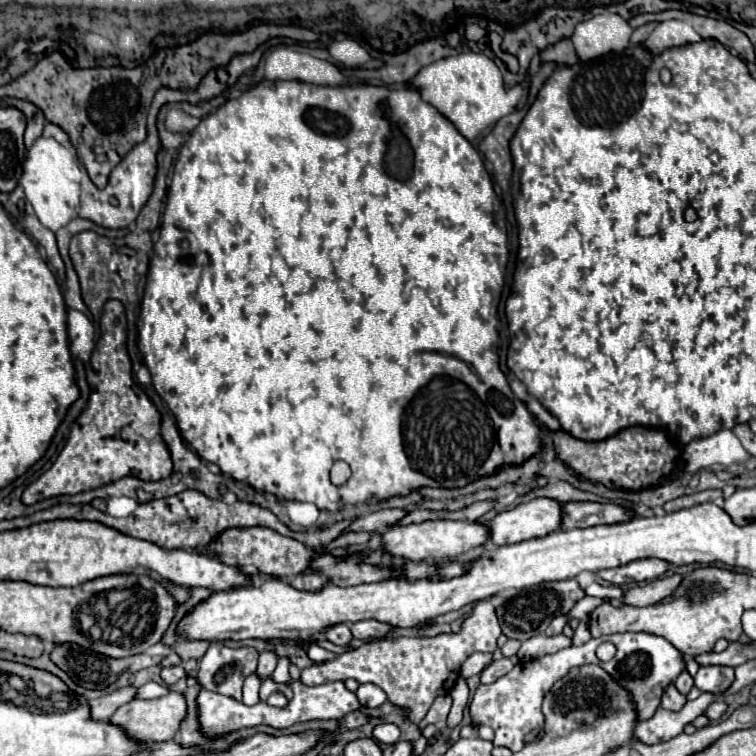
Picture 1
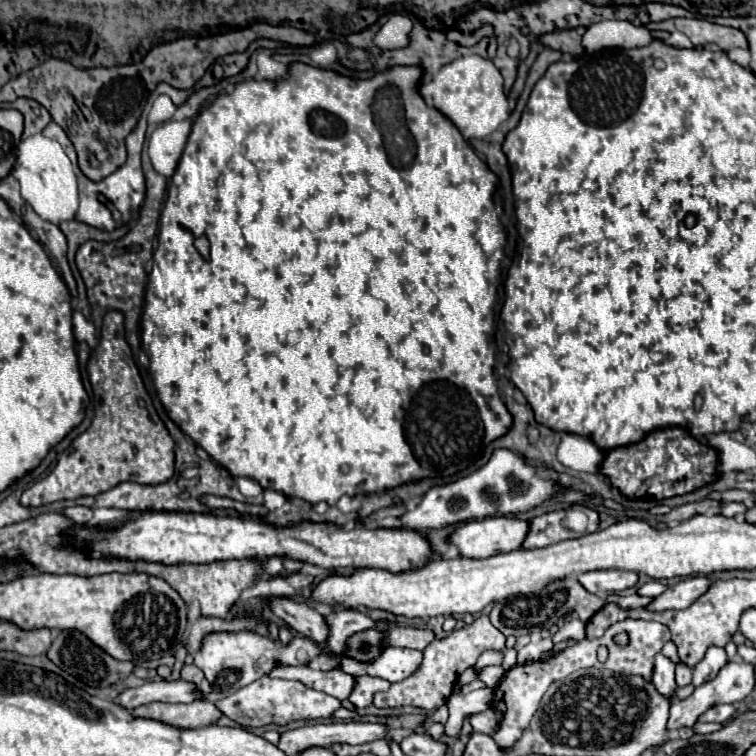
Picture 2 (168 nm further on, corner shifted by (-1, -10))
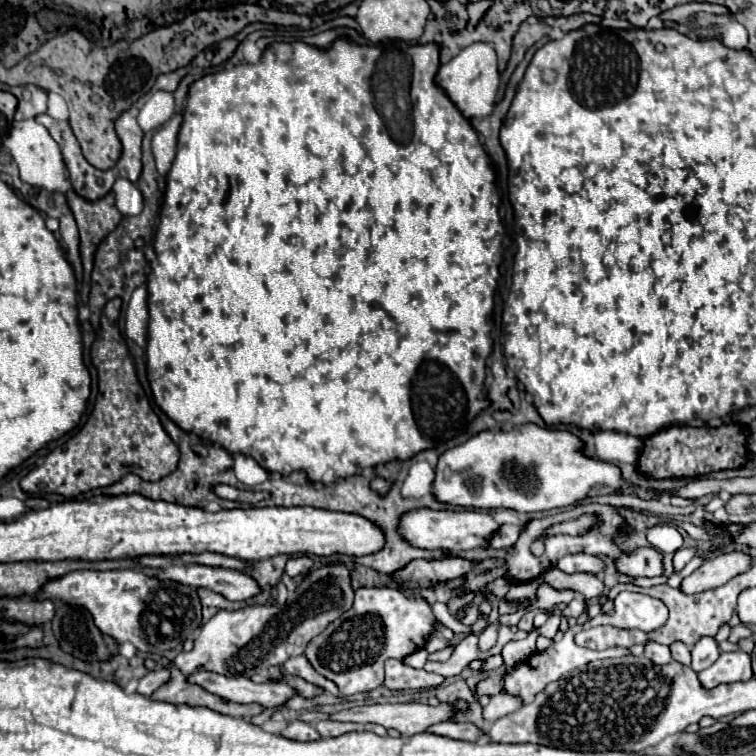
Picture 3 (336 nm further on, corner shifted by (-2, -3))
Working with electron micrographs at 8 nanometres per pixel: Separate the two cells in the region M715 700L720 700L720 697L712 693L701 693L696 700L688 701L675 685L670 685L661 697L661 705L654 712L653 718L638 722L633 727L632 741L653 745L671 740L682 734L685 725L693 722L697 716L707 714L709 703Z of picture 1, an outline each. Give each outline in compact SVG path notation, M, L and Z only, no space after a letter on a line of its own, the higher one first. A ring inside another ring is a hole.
M670 685L669 688L666 688L665 694L661 697L660 707L663 707L665 710L670 710L671 712L679 712L687 702L688 698L678 692L675 685Z
M701 693L696 700L688 701L679 712L671 712L659 707L654 712L653 718L638 722L632 730L632 741L640 741L643 744L653 745L659 742L671 740L682 734L686 724L689 724L699 715L707 714L709 703L720 700L712 693Z

